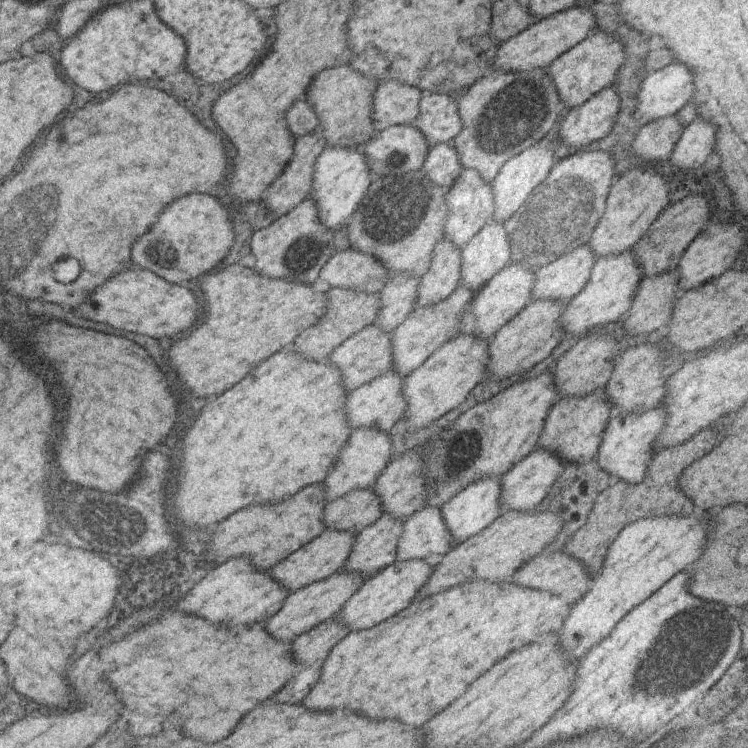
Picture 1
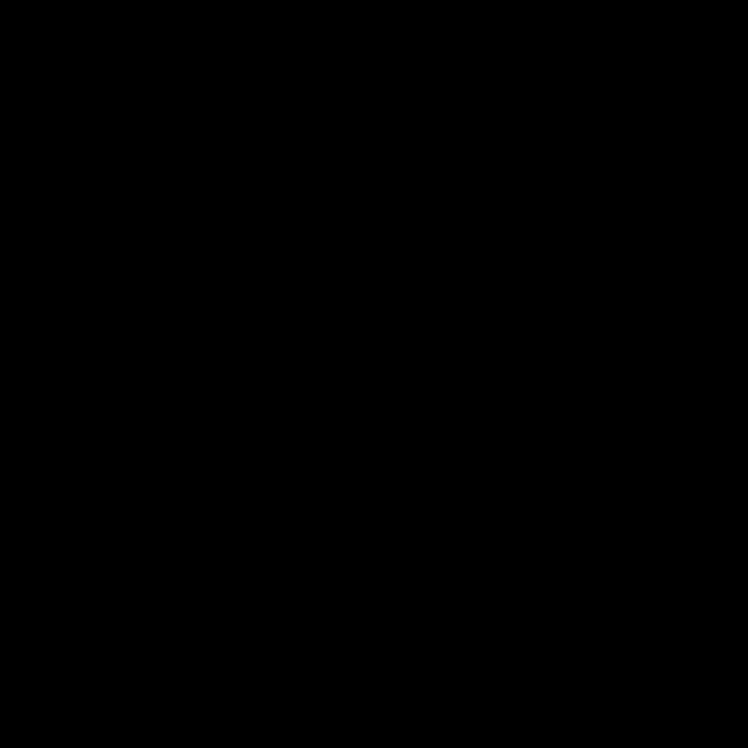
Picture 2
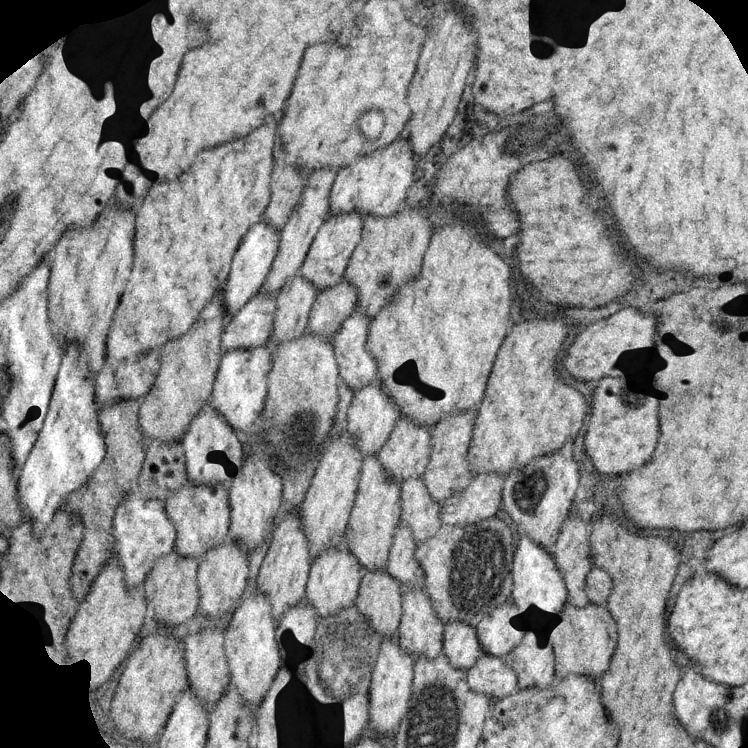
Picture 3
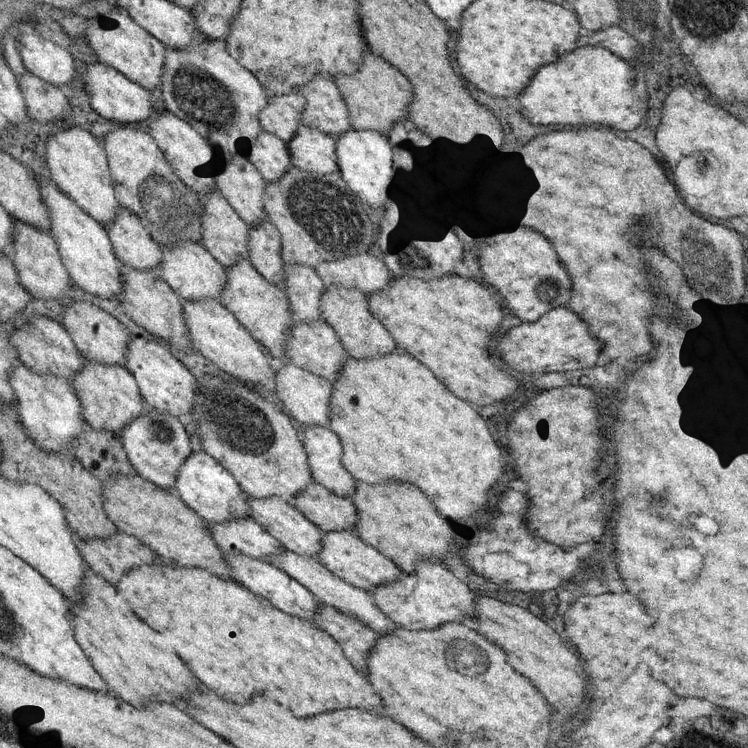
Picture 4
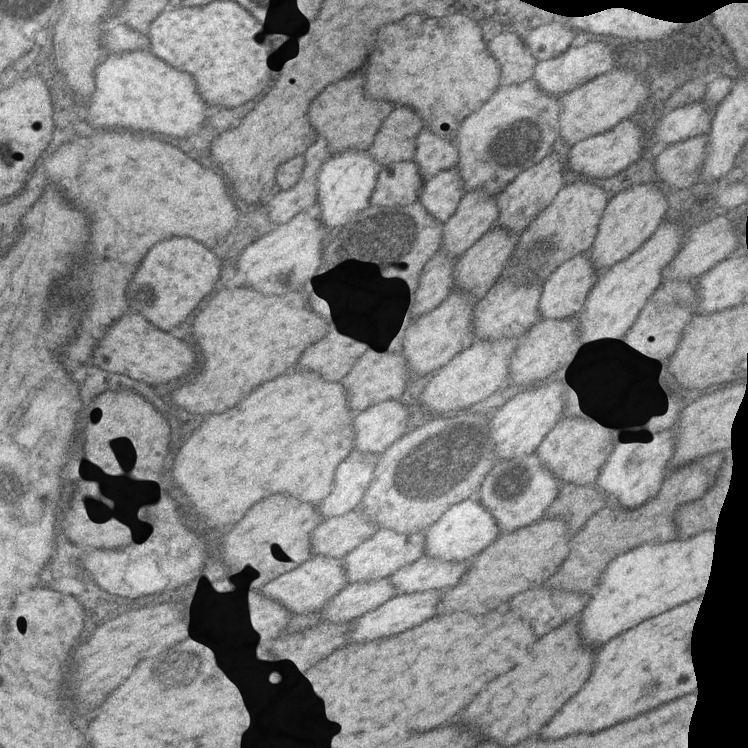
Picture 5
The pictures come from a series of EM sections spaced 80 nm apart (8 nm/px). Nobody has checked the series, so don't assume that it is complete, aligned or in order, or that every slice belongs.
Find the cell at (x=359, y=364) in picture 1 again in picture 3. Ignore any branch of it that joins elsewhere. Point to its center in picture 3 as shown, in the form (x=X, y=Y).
(x=403, y=456)

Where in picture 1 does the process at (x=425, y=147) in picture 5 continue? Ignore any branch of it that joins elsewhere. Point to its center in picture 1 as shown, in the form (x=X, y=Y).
(x=440, y=119)

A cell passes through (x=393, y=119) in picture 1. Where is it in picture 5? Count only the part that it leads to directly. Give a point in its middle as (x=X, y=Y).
(x=395, y=143)

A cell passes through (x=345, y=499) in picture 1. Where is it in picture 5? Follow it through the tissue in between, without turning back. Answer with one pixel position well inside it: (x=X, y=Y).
(x=337, y=537)

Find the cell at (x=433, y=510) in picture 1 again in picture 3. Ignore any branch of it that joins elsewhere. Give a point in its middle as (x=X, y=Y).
(x=252, y=324)

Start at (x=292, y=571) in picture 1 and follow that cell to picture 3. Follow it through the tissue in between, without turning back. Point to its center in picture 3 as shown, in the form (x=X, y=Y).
(x=323, y=267)

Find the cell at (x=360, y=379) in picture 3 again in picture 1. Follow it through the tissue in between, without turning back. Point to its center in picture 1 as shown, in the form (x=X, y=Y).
(x=361, y=464)

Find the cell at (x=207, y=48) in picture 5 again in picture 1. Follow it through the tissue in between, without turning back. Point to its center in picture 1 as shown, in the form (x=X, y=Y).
(x=224, y=35)

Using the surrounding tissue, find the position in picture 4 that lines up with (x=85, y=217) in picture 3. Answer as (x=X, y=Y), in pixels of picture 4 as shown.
(x=174, y=722)

